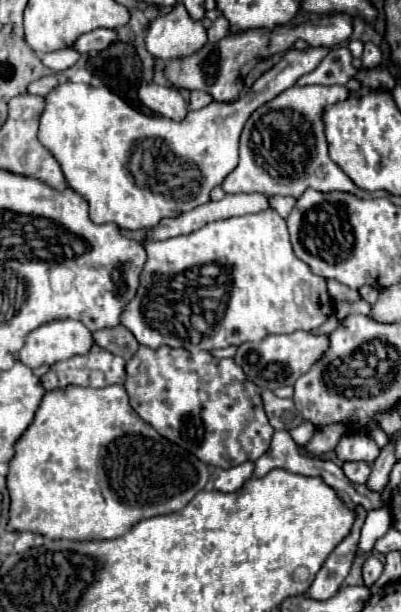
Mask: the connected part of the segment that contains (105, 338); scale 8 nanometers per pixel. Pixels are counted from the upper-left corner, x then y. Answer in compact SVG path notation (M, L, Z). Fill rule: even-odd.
M118 324L114 328L94 332L94 342L98 346L102 346L104 350L108 350L112 354L118 354L118 356L122 356L126 360L130 360L138 350L136 338L122 324Z

